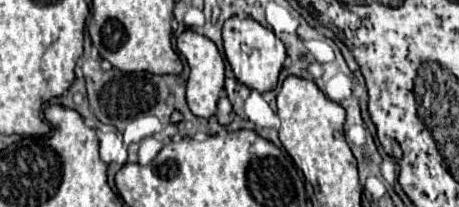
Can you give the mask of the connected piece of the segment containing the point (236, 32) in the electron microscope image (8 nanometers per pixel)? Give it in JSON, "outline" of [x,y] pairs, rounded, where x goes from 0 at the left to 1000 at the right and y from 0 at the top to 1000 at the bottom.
{"outline":[[[505,77],[488,106],[484,135],[484,174],[488,174],[488,251],[492,251],[492,290],[501,300],[519,396],[536,406],[549,435],[562,444],[584,444],[601,415],[610,338],[619,319],[623,290],[623,232],[614,213],[610,184],[597,174],[597,155],[571,116],[562,116],[553,87],[545,77]]]}

